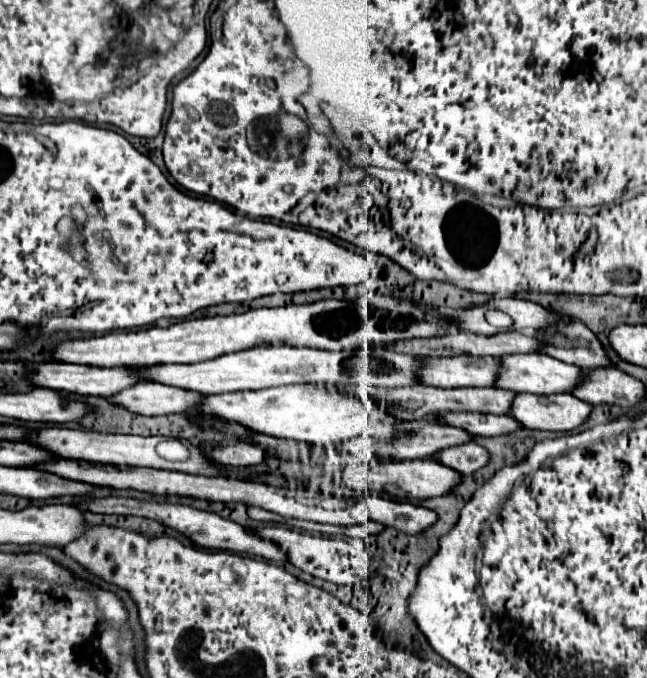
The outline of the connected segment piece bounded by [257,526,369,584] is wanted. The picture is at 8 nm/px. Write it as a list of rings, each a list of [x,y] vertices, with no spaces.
[[[283,526],[277,528],[261,528],[257,530],[263,538],[267,540],[277,540],[287,548],[287,556],[291,556],[291,564],[321,578],[329,580],[333,584],[357,584],[367,580],[369,576],[369,554],[365,548],[359,548],[347,540],[337,540],[337,538],[323,538],[323,536],[309,536],[301,534]]]

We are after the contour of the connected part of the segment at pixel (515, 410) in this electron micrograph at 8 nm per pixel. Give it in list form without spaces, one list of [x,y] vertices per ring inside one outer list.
[[[519,394],[509,414],[531,430],[571,432],[577,430],[591,416],[591,412],[593,406],[573,394]]]

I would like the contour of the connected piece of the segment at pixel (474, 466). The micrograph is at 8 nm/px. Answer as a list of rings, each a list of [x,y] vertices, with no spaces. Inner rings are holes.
[[[471,442],[471,444],[463,444],[463,446],[455,446],[455,448],[447,448],[447,450],[439,452],[437,460],[467,476],[467,474],[475,474],[479,468],[487,466],[491,460],[491,454],[483,446]]]

